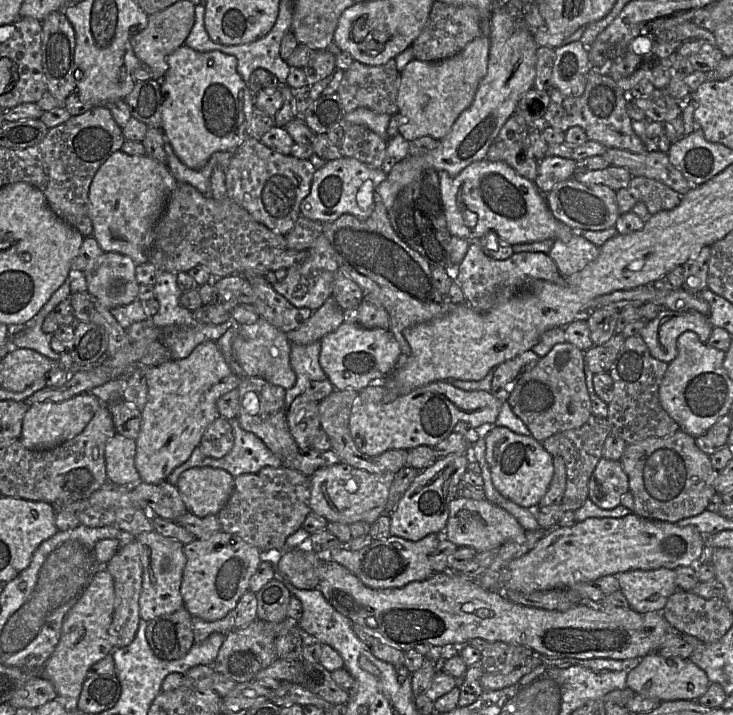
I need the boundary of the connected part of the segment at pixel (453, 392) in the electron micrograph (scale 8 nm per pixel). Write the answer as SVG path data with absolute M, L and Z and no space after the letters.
M446 381L417 387L389 403L383 402L385 389L383 385L365 387L351 409L351 438L359 451L368 456L378 456L391 449L433 448L453 432L458 422L468 423L474 429L494 425L502 405L490 392L465 391Z

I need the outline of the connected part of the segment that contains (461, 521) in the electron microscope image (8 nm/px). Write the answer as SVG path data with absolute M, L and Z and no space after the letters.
M457 497L449 504L449 517L443 531L443 537L457 547L467 546L477 552L499 549L510 541L523 543L526 540L525 535L526 530L514 516L487 499L474 500Z

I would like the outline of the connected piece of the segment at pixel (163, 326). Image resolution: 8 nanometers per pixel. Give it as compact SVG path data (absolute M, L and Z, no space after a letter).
M157 270L154 284L154 297L159 302L159 310L150 319L162 331L161 341L170 350L172 360L188 357L196 346L205 341L218 340L235 321L229 320L219 325L207 325L198 322L193 317L193 312L184 308L180 303L182 291L177 285L177 274Z

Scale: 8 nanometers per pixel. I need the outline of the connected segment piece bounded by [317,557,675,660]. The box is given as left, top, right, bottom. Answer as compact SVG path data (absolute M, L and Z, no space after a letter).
M323 557L317 565L317 576L317 589L337 612L370 634L378 636L389 646L404 652L420 644L432 647L443 647L447 644L465 645L474 638L481 638L487 642L523 645L548 658L626 660L643 658L657 652L661 644L675 631L658 611L641 613L630 607L604 607L601 603L585 599L582 604L566 611L523 606L509 601L502 592L486 591L474 581L466 580L449 570L434 573L426 580L410 582L401 588L372 589L342 565Z

